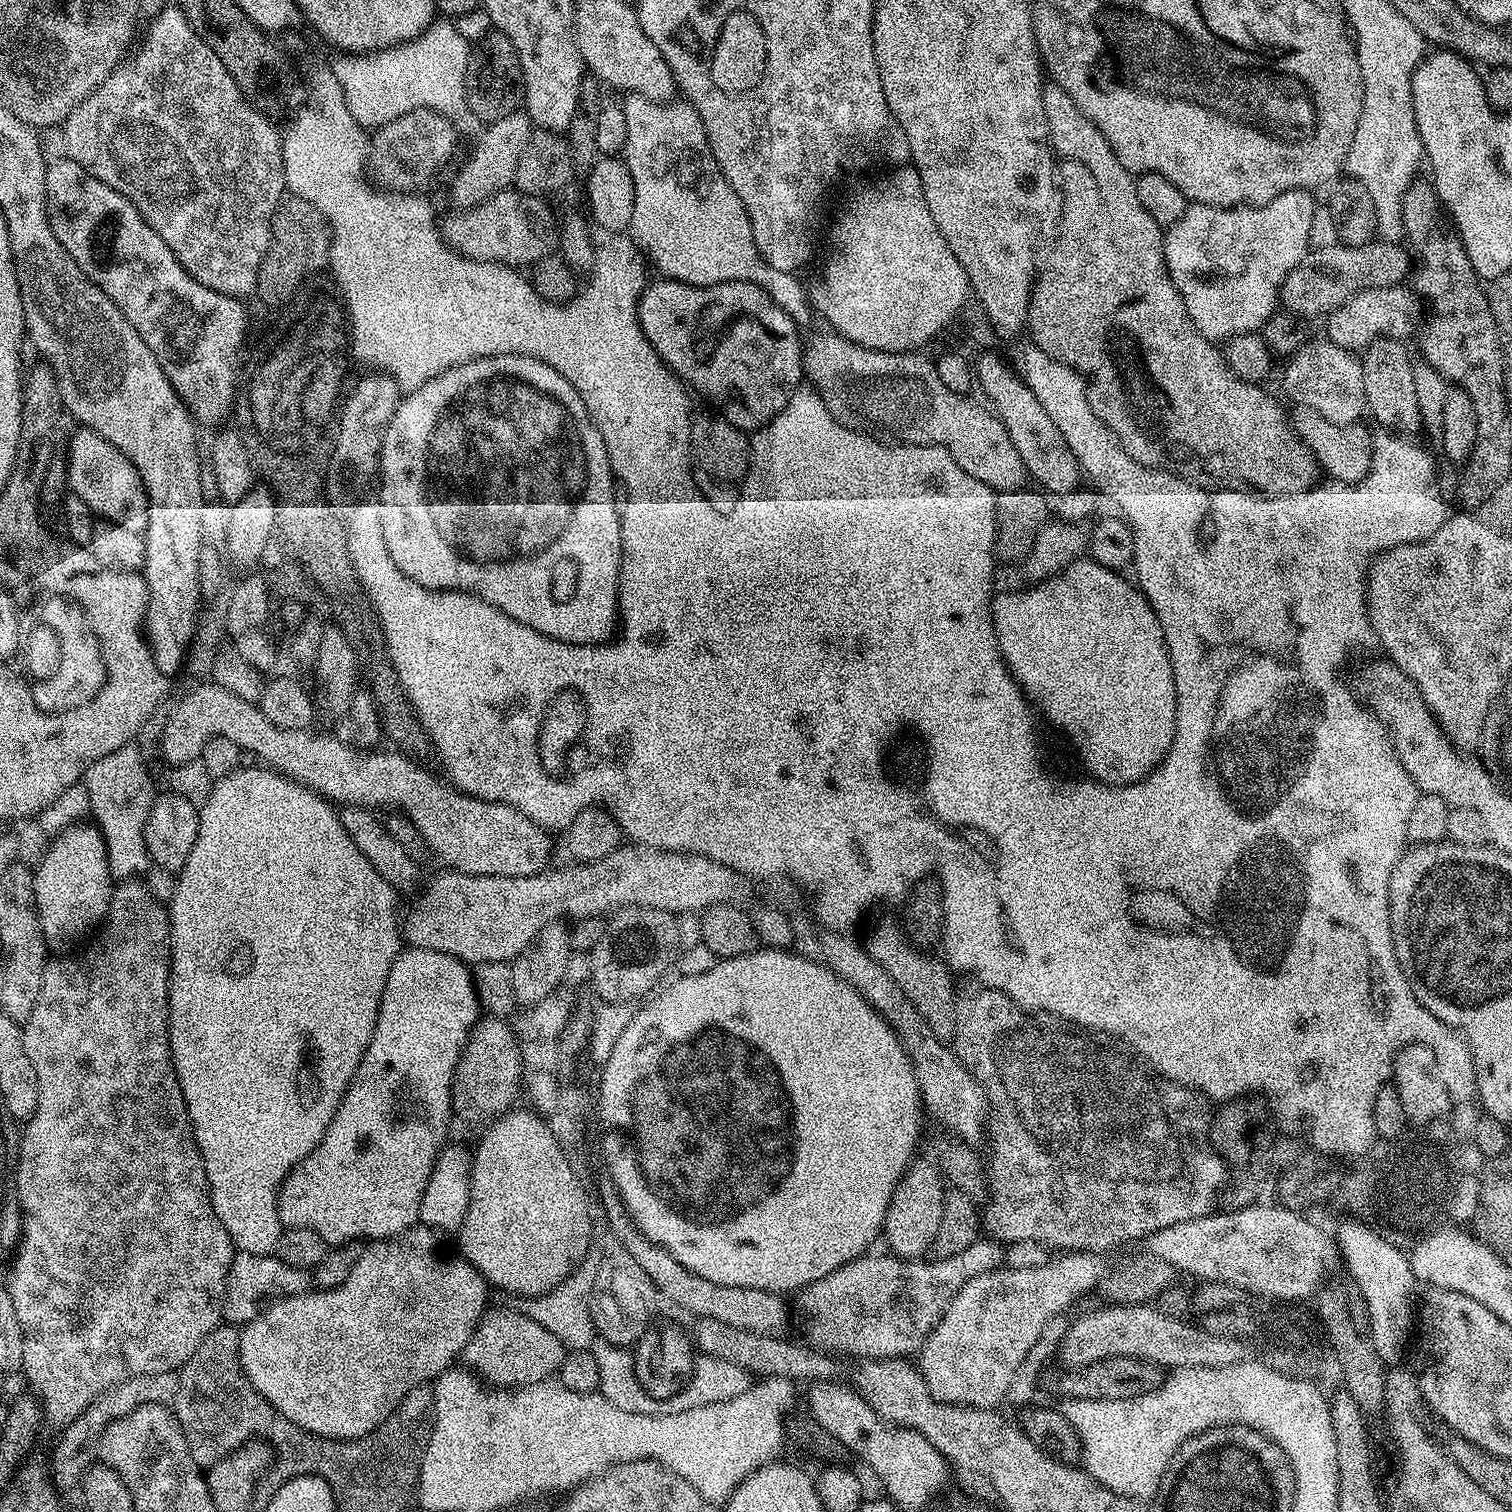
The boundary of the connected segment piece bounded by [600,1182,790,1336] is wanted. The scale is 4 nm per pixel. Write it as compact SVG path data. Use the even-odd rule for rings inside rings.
M604 1182L600 1188L600 1208L608 1219L609 1230L620 1239L619 1247L627 1256L634 1258L638 1266L642 1266L646 1278L654 1282L657 1293L663 1299L665 1296L674 1307L689 1312L692 1318L714 1318L730 1326L738 1326L738 1330L750 1330L767 1336L785 1331L784 1323L789 1323L790 1308L785 1301L784 1304L780 1301L783 1299L777 1293L746 1286L718 1286L718 1282L698 1278L698 1274L686 1270L686 1266L682 1266L682 1262L678 1262L674 1254L662 1250L662 1246L650 1242L650 1238L646 1238L637 1230L628 1217L628 1211L618 1190L611 1182Z

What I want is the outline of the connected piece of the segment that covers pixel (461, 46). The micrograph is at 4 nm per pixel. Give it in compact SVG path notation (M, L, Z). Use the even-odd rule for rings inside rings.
M440 18L433 22L430 27L425 30L422 35L415 36L412 40L407 40L404 44L396 44L393 48L381 48L379 52L366 52L363 54L348 54L343 58L344 60L331 61L330 67L334 78L338 78L338 86L342 86L342 94L346 98L346 106L350 106L350 114L357 120L365 130L375 130L381 124L390 122L394 118L398 118L402 114L410 114L415 108L433 108L435 112L441 112L444 116L451 116L453 118L459 117L461 111L465 111L466 105L464 103L464 83L466 82L466 66L468 65L468 54L470 51L470 40L463 36L458 29L455 28L453 21L448 18Z

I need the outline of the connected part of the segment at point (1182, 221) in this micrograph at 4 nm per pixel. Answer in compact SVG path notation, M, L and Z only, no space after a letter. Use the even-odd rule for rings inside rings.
M1299 188L1298 190L1290 190L1286 194L1278 194L1278 198L1274 198L1265 204L1258 204L1255 208L1215 208L1209 204L1189 203L1186 214L1182 214L1182 218L1178 218L1178 222L1174 222L1171 228L1165 231L1164 257L1166 258L1168 273L1186 306L1186 314L1190 314L1190 322L1194 322L1196 329L1207 340L1227 342L1234 336L1256 332L1263 329L1264 323L1277 311L1280 287L1286 278L1286 274L1290 274L1290 270L1294 270L1294 266L1298 266L1298 262L1302 262L1302 258L1309 252L1310 245L1313 243L1313 241L1311 242L1312 223L1316 220L1316 204L1312 201L1312 196L1311 191Z

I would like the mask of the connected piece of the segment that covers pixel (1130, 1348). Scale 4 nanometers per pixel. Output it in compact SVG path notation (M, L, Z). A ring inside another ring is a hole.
M1112 1304L1100 1308L1097 1312L1088 1312L1080 1316L1072 1325L1067 1325L1063 1340L1058 1349L1059 1359L1065 1360L1068 1368L1081 1368L1090 1362L1098 1362L1115 1356L1133 1356L1136 1360L1149 1360L1151 1364L1164 1370L1179 1370L1181 1368L1221 1368L1231 1364L1239 1364L1249 1355L1249 1345L1243 1340L1218 1338L1214 1334L1206 1334L1199 1323L1188 1324L1187 1319L1166 1318L1152 1304Z

